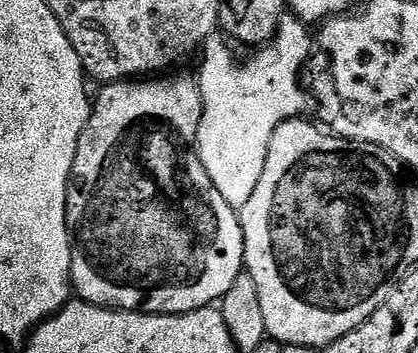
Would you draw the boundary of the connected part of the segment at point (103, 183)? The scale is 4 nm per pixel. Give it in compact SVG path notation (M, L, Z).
M173 75L168 77L149 77L144 81L122 81L120 83L111 83L100 88L101 96L96 96L95 102L91 107L91 114L85 131L81 134L81 140L77 146L75 153L75 161L73 162L73 172L69 178L69 196L67 197L67 225L69 226L69 239L73 242L71 249L71 273L73 281L72 290L77 291L82 300L87 303L94 303L97 307L108 307L114 311L141 311L145 315L186 315L192 311L198 311L204 307L216 304L227 293L227 289L231 289L231 285L235 285L235 281L243 274L245 265L245 242L243 241L243 229L241 228L241 220L238 212L231 205L227 205L227 201L223 201L223 193L219 193L219 189L215 189L215 185L211 181L211 177L207 177L207 169L203 169L203 161L197 152L197 130L201 124L201 88L198 80L193 79L189 75Z

